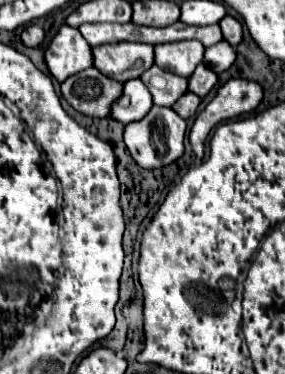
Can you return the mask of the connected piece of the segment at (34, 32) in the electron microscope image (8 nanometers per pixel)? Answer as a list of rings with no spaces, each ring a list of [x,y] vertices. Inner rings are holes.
[[[32,24],[32,26],[24,28],[24,32],[22,32],[22,42],[24,42],[24,46],[38,46],[42,40],[44,40],[44,30],[42,30],[42,26]]]

